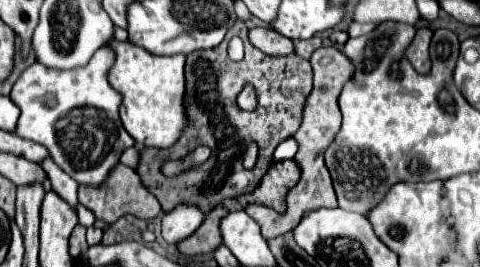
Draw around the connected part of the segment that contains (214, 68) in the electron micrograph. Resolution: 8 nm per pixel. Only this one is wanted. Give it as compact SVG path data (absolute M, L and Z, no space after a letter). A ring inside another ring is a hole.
M237 20L233 28L229 28L225 40L217 48L187 54L185 114L189 114L191 122L179 136L177 144L173 144L171 148L143 148L139 152L139 164L135 168L145 188L149 188L149 192L153 192L159 204L163 206L163 212L173 210L179 202L191 202L203 212L209 212L225 198L235 198L239 194L253 192L257 188L257 182L261 182L277 144L285 138L291 138L297 132L305 100L311 94L311 78L313 76L309 60L303 60L297 54L267 56L253 48L247 40L247 26L241 20ZM233 34L237 34L245 42L245 58L241 62L233 62L227 56L227 42ZM245 82L251 82L255 86L259 98L259 104L253 112L243 112L235 104L235 98L245 86ZM249 142L259 144L259 160L251 170L243 168L241 164L245 146ZM199 144L211 148L211 156L207 162L183 172L177 178L167 178L161 174L161 162L185 158Z

